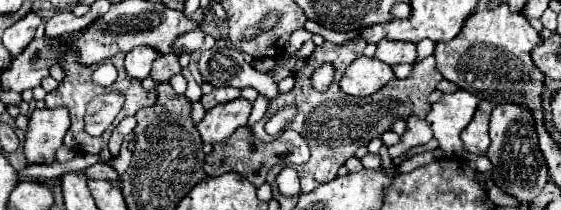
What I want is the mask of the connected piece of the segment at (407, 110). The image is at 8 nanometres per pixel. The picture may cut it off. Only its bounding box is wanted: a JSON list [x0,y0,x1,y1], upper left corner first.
[250,41,442,193]

